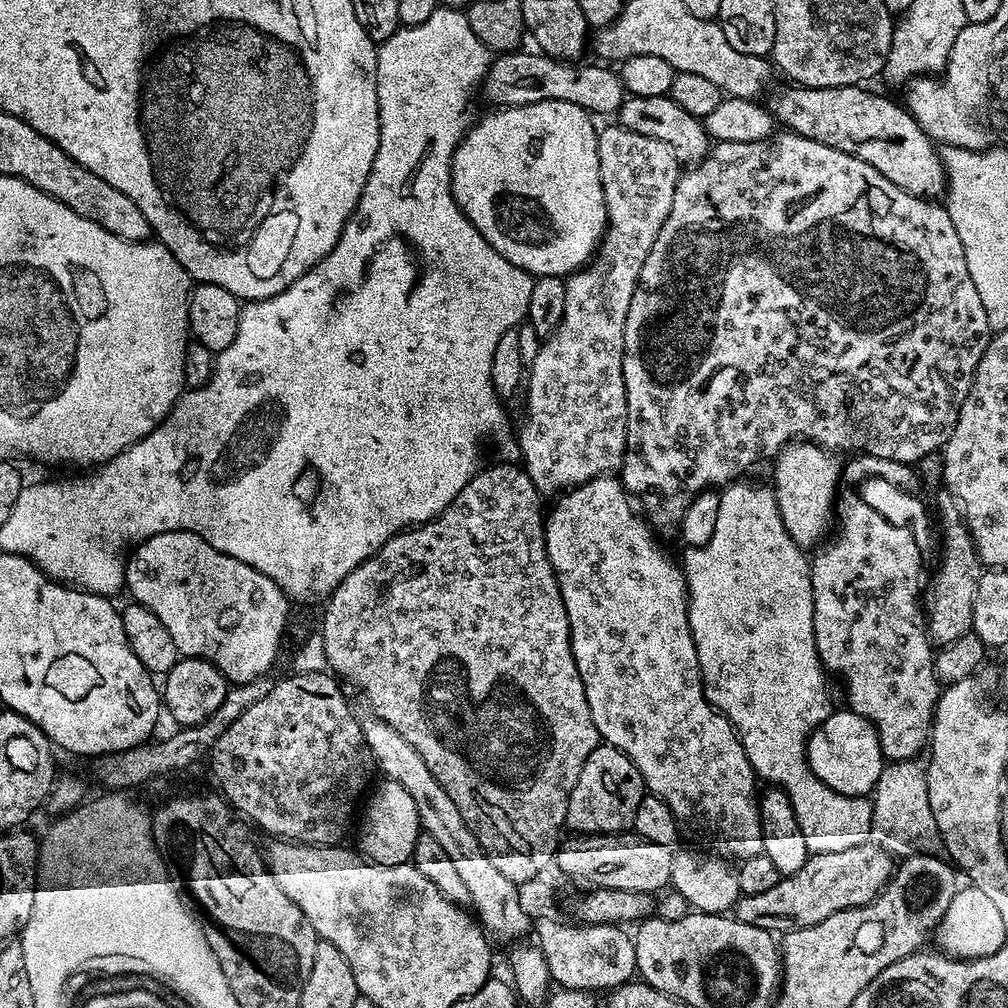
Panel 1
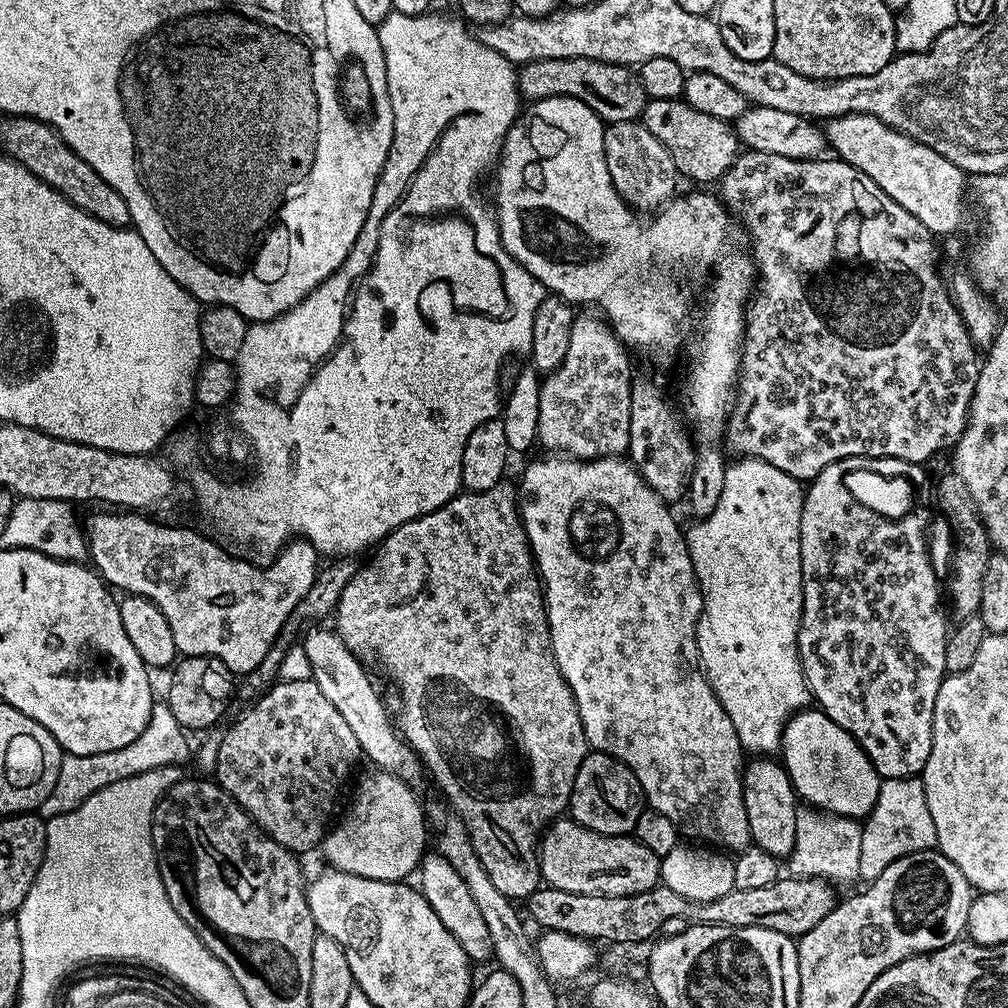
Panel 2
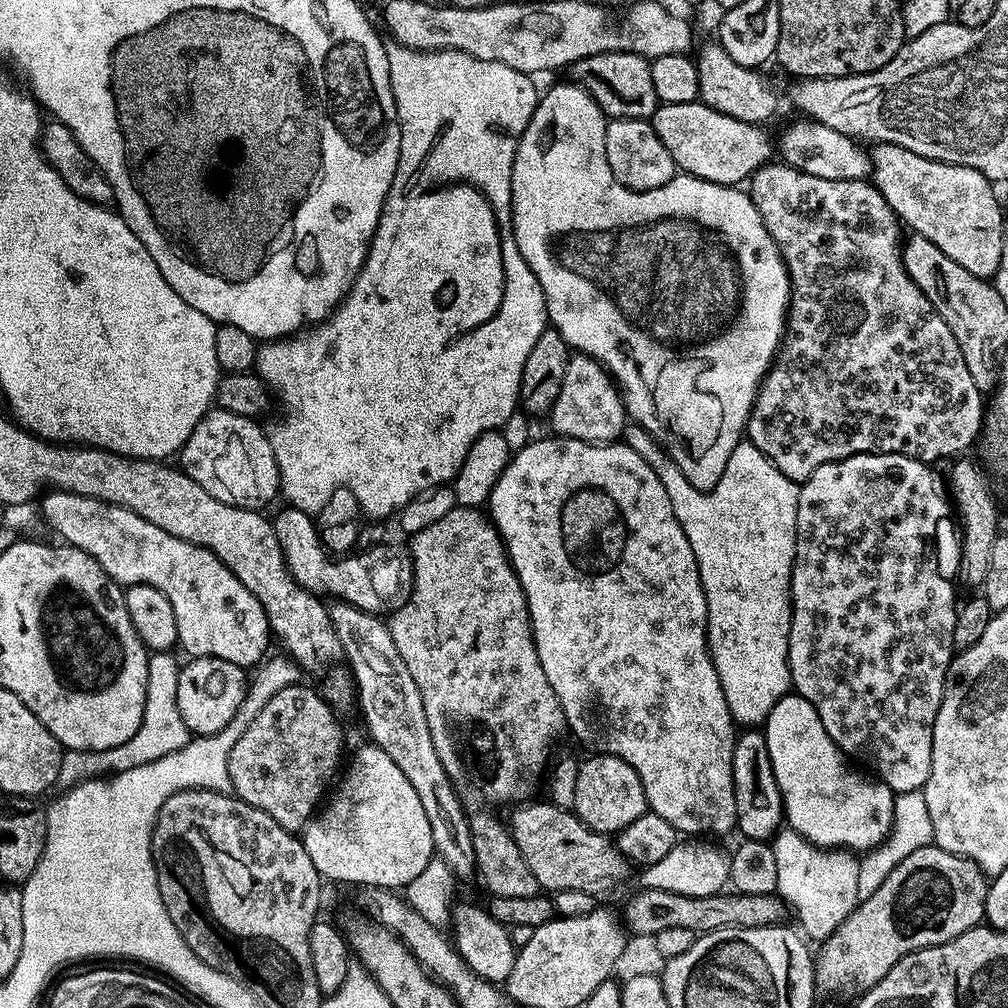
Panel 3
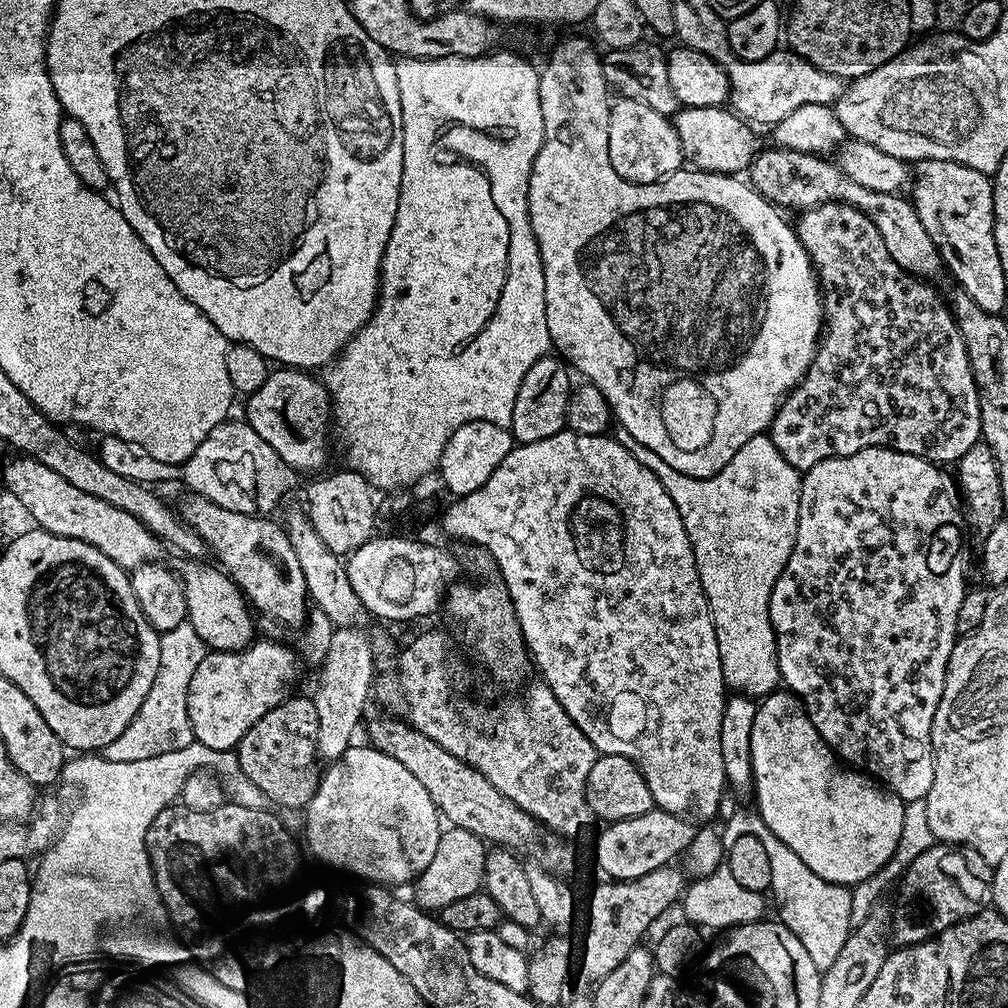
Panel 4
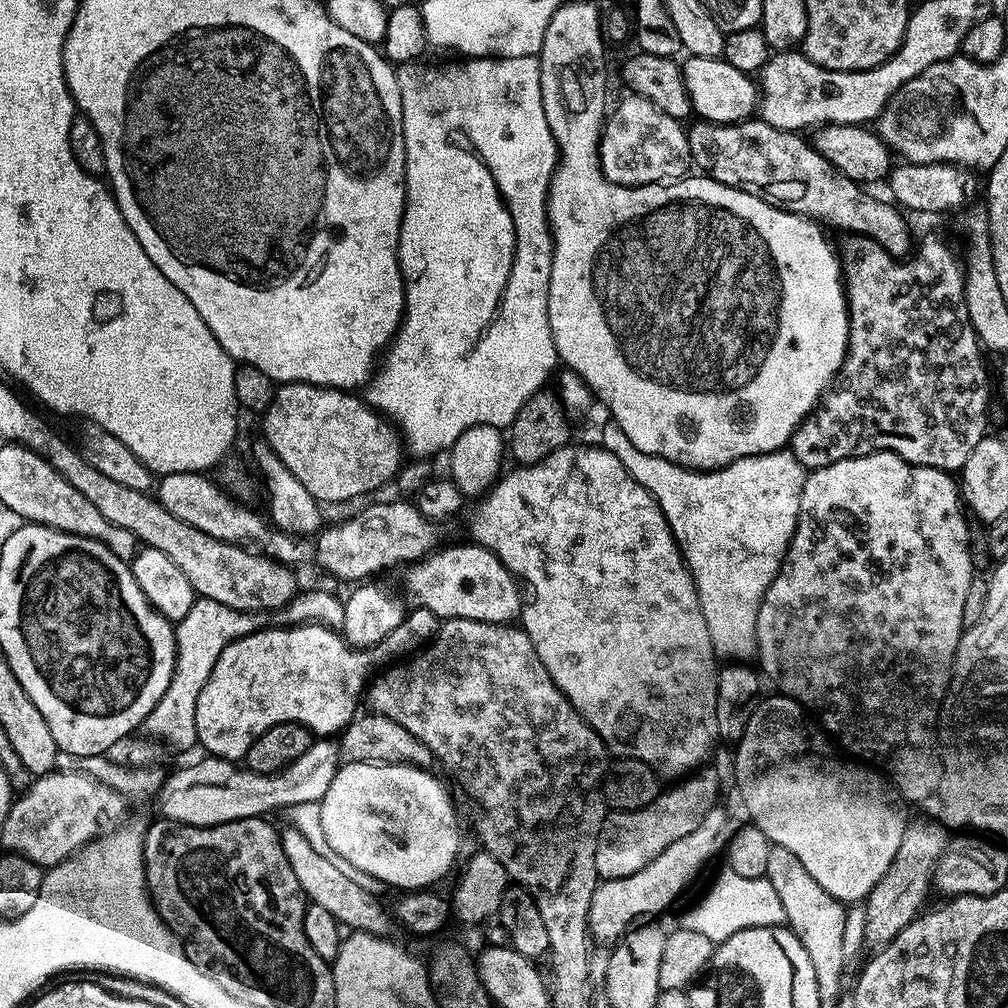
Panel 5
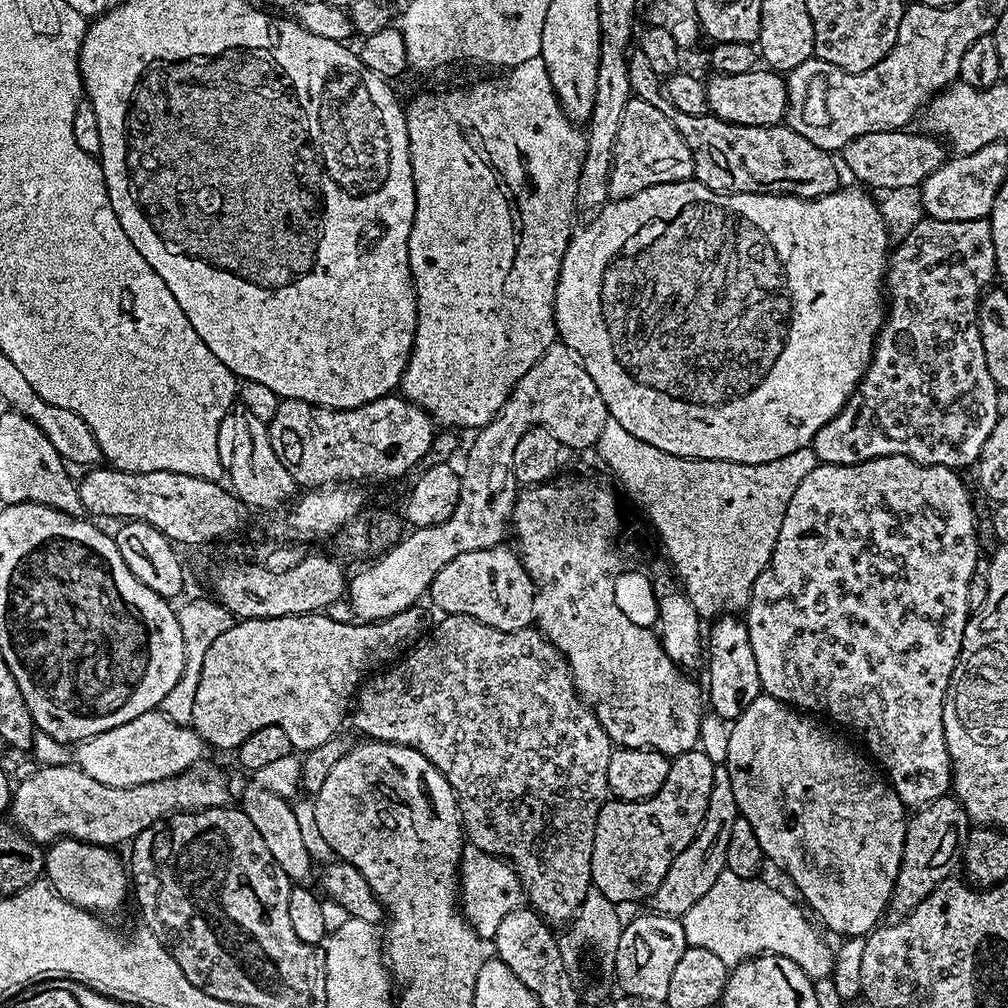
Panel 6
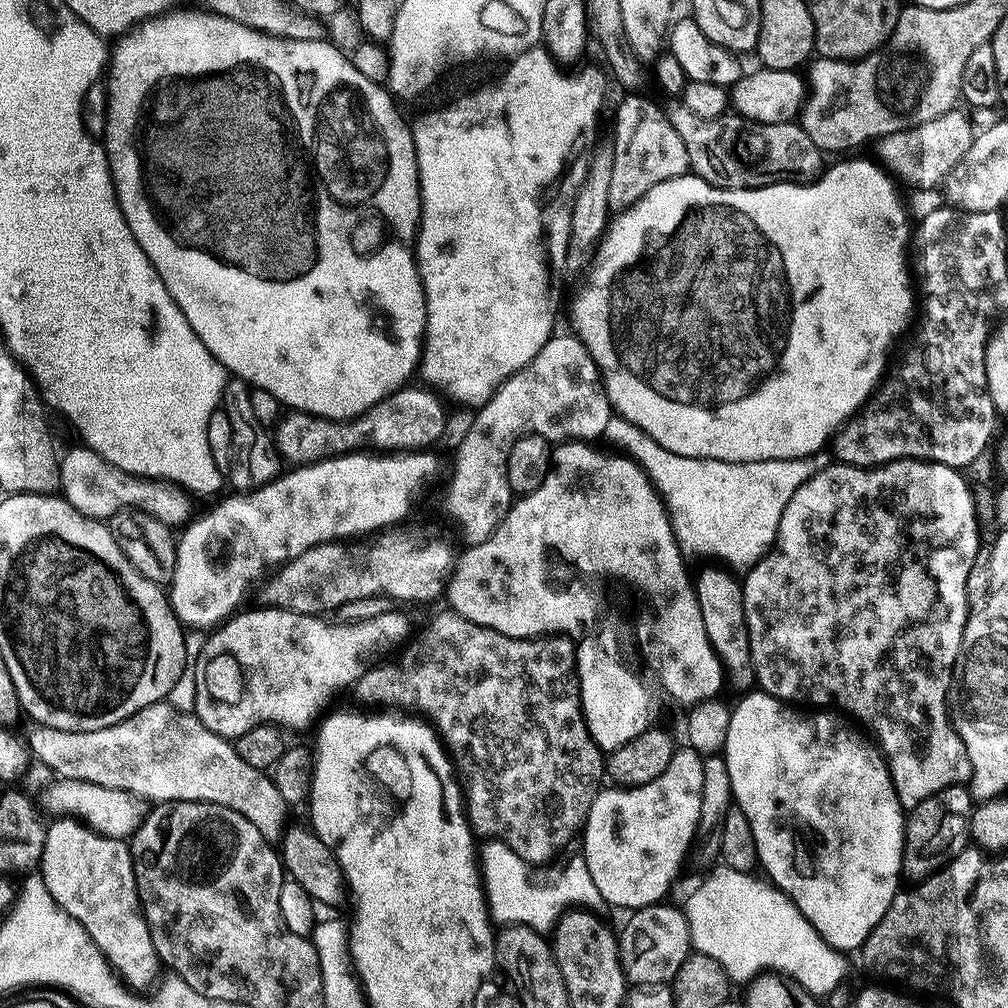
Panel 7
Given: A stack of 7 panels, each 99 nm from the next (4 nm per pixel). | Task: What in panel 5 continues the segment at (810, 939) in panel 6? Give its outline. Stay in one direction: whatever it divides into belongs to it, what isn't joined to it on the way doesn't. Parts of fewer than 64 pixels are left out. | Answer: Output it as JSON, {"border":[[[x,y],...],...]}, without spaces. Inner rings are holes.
{"border":[[[727,866],[722,870],[716,878],[720,889],[710,889],[704,896],[704,905],[701,908],[692,908],[685,914],[683,928],[694,930],[694,934],[727,938],[734,932],[741,932],[743,928],[775,928],[785,923],[782,901],[767,878],[751,880],[739,877]]]}

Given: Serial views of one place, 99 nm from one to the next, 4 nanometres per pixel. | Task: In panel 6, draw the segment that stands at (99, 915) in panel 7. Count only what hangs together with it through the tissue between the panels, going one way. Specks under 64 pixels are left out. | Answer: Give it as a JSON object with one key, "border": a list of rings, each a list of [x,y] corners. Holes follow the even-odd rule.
{"border":[[[65,838],[57,840],[47,849],[44,871],[47,883],[51,884],[56,895],[79,908],[93,914],[116,912],[130,896],[130,876],[120,865],[111,847],[102,844],[87,844],[81,840]]]}

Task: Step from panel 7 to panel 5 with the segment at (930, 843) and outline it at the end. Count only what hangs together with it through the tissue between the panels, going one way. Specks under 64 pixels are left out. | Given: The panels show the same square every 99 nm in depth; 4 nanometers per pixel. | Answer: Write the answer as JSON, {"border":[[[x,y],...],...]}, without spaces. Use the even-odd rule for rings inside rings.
{"border":[[[932,820],[909,823],[890,870],[868,896],[868,909],[862,913],[865,942],[869,949],[881,950],[887,947],[898,938],[898,934],[902,934],[902,930],[906,930],[906,926],[910,926],[910,922],[914,922],[925,911],[928,891],[931,893],[934,888],[936,868],[950,843],[949,829],[943,823],[940,824],[935,824]]]}

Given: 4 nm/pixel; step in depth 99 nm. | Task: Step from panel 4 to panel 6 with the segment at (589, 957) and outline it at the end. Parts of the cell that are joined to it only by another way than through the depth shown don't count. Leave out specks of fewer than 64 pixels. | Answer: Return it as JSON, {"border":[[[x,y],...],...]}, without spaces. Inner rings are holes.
{"border":[[[717,766],[714,770],[714,782],[710,786],[710,798],[708,799],[708,809],[704,815],[704,820],[696,831],[696,837],[690,842],[690,846],[686,846],[686,850],[682,850],[682,854],[678,854],[678,858],[674,858],[674,862],[670,862],[670,870],[666,870],[666,878],[659,883],[652,893],[650,906],[653,911],[666,916],[683,917],[690,910],[690,907],[694,906],[698,899],[702,898],[714,886],[714,883],[718,882],[718,878],[725,875],[726,849],[730,843],[730,833],[732,827],[734,827],[734,822],[739,817],[740,807],[736,805],[734,786],[730,786],[728,769],[724,766]]]}

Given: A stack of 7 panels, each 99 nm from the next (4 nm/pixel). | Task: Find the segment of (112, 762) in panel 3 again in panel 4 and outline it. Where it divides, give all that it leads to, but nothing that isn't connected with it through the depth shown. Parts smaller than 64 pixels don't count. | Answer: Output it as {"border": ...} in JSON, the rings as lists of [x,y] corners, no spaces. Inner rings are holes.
{"border":[[[188,621],[161,633],[158,673],[150,686],[150,693],[143,699],[142,706],[131,720],[130,726],[114,742],[102,748],[100,754],[112,762],[136,762],[139,759],[168,754],[173,750],[182,750],[183,747],[192,744],[195,736],[188,712],[190,681],[207,653],[207,644],[198,637],[197,631]]]}

